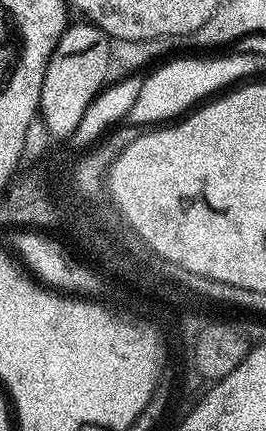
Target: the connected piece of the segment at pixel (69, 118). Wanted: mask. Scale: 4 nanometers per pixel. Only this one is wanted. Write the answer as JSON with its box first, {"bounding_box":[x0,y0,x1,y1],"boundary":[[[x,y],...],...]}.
{"bounding_box":[39,24,113,140],"boundary":[[[71,24],[64,30],[45,68],[45,76],[39,89],[41,122],[43,118],[48,132],[56,134],[63,140],[70,139],[77,124],[81,124],[81,116],[85,116],[85,108],[89,108],[91,101],[98,96],[99,91],[108,81],[107,65],[112,65],[113,62],[112,43],[107,35],[98,26],[82,25]]]}

